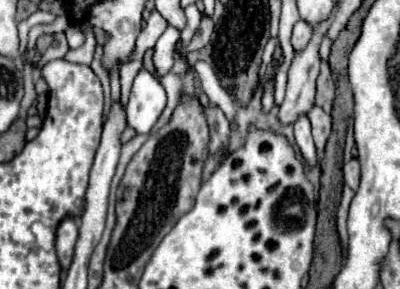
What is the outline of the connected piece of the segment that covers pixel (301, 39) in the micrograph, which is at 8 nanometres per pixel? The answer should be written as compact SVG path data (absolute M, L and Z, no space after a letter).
M298 21L298 23L294 25L294 31L292 31L292 45L294 45L294 51L300 51L300 47L306 47L310 37L312 37L310 25L304 23L304 21Z

